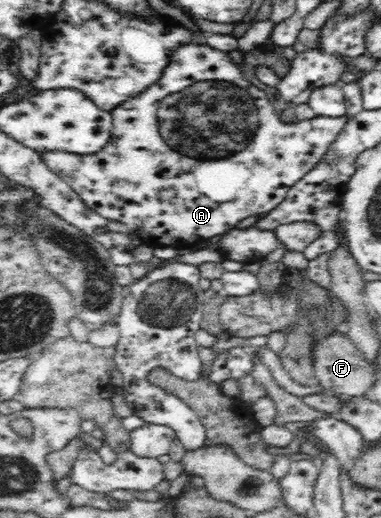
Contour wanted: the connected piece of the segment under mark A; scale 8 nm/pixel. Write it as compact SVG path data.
M189 43L187 46L181 45L172 49L170 58L169 64L165 67L165 74L153 86L149 86L149 90L143 90L143 94L137 94L135 98L119 104L110 112L113 123L111 139L99 152L92 155L80 155L53 150L53 152L43 152L41 158L53 172L56 172L79 194L81 200L89 208L98 212L103 218L122 222L132 231L135 230L141 236L143 244L147 246L152 248L173 246L177 249L177 254L181 256L205 248L206 241L210 237L229 232L241 220L256 214L268 213L278 204L281 204L291 186L299 182L320 161L320 158L328 151L329 145L337 140L341 130L345 130L344 126L348 117L316 116L312 119L300 120L299 123L287 128L279 120L273 106L269 106L269 102L265 102L265 106L261 106L261 110L257 109L257 102L253 101L252 85L249 83L249 78L245 78L245 74L242 74L240 67L231 61L228 53L213 49L207 44Z

